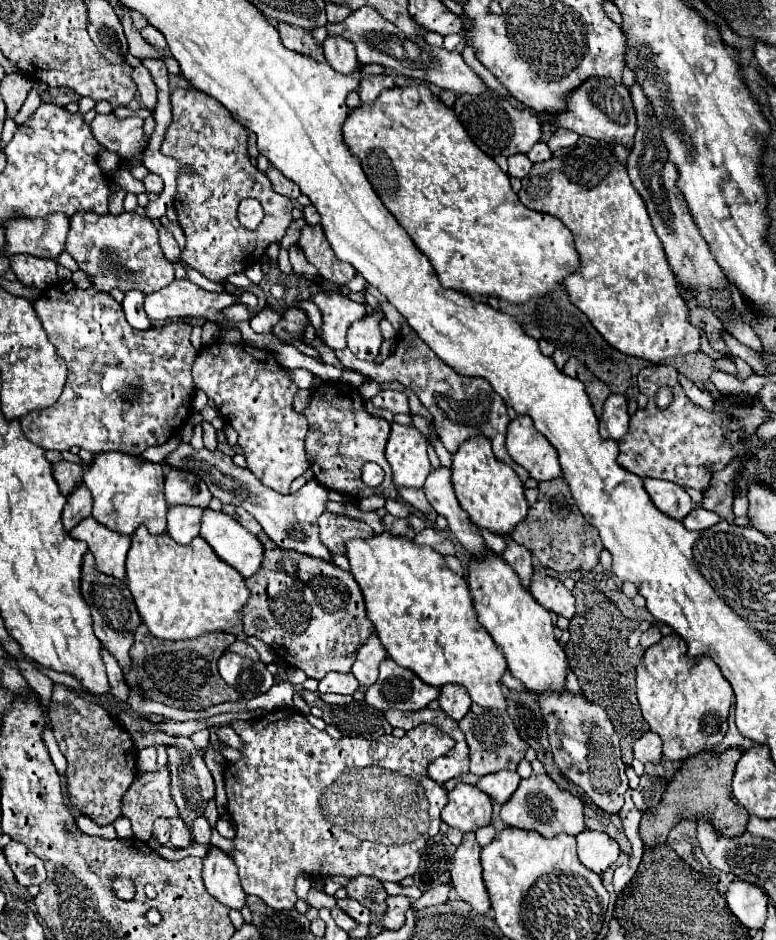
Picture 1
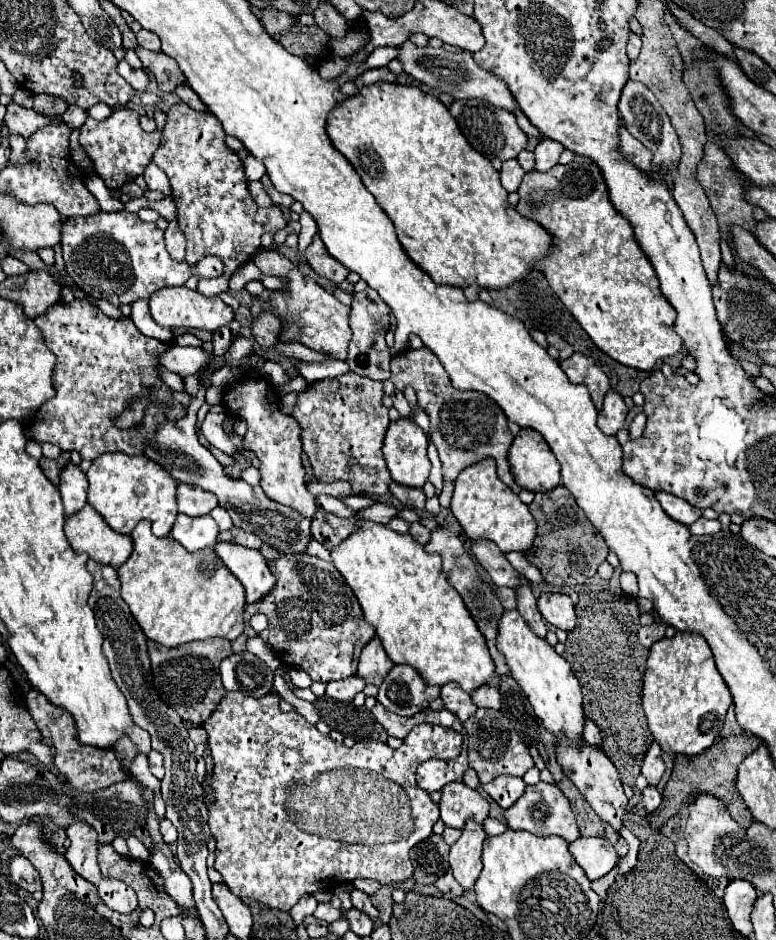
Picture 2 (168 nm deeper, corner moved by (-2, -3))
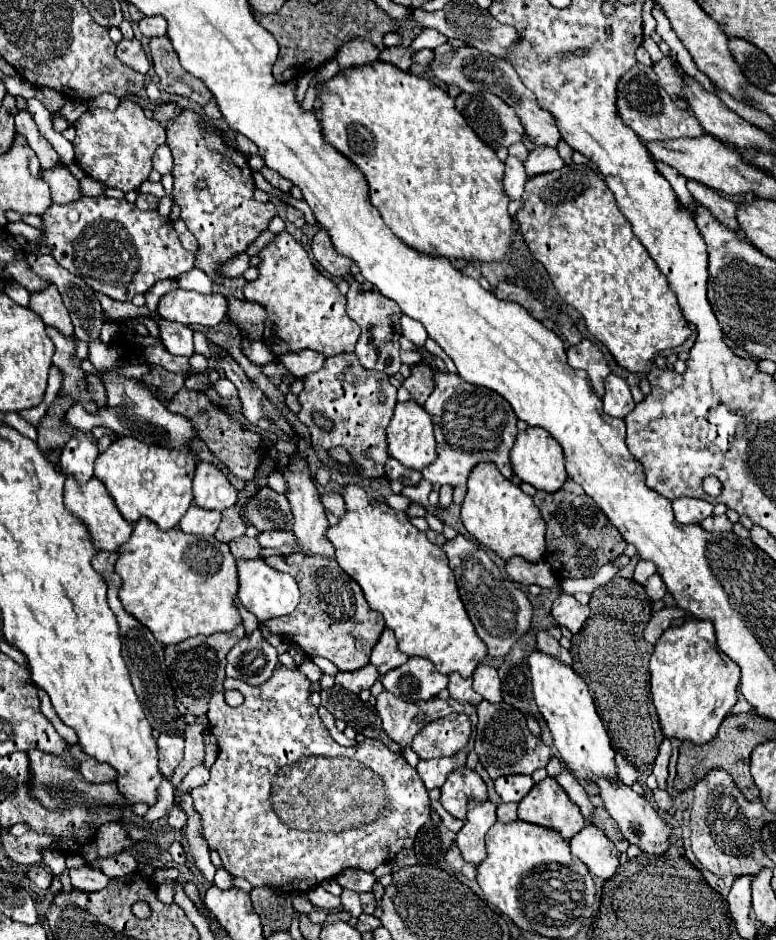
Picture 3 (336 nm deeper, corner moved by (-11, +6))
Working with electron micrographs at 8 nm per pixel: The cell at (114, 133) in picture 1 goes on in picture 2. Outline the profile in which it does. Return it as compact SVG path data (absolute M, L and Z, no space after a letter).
M120 108L114 110L110 118L98 122L94 118L88 118L80 126L80 136L78 142L84 148L86 156L94 164L94 172L104 180L104 184L110 190L122 188L124 184L132 182L136 176L140 176L146 168L146 164L152 160L152 154L156 152L160 144L160 130L154 132L144 132L138 122L138 112L132 108Z

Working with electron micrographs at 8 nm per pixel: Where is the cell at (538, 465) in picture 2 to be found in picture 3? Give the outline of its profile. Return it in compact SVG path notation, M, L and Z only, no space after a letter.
M529 427L517 435L515 445L511 449L511 463L513 463L515 475L521 481L531 483L535 489L541 489L541 491L557 491L567 479L565 453L561 445L545 429L539 429L539 427Z

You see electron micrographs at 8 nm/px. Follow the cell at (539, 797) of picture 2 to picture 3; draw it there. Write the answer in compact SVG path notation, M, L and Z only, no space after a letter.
M553 777L533 785L527 797L519 801L517 813L521 821L557 829L567 841L585 827L579 807L569 799L569 795Z

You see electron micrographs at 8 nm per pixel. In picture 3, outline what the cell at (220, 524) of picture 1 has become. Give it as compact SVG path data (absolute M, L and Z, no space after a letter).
M263 557L239 559L237 569L239 569L239 585L241 585L239 601L245 609L249 609L259 619L261 625L271 617L279 617L279 615L287 615L287 613L295 611L295 607L299 603L299 587L289 573L275 571L273 567L267 565L267 561Z

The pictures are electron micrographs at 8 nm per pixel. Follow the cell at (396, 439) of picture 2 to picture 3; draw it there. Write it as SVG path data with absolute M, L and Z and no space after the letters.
M415 401L407 403L397 403L395 415L387 427L387 443L389 443L389 455L397 459L401 465L421 471L427 465L431 465L437 459L437 443L433 437L433 423L427 411L417 405Z

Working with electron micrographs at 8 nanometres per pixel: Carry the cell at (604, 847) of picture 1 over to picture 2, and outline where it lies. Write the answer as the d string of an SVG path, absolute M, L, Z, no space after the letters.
M580 836L570 844L570 854L580 864L580 868L586 872L588 880L598 880L606 876L618 860L618 854L614 852L614 846L604 838L584 838Z

